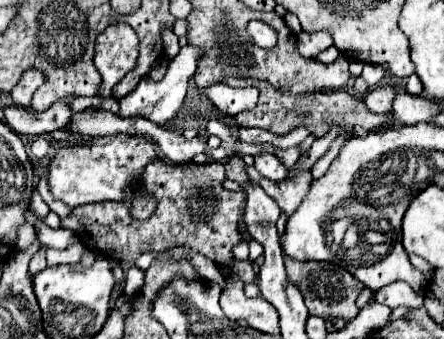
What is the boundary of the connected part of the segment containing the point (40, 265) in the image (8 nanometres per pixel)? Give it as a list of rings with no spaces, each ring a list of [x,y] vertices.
[[[41,248],[33,258],[31,258],[31,264],[29,264],[29,278],[33,278],[37,272],[45,270],[47,264],[45,264],[45,248]]]

